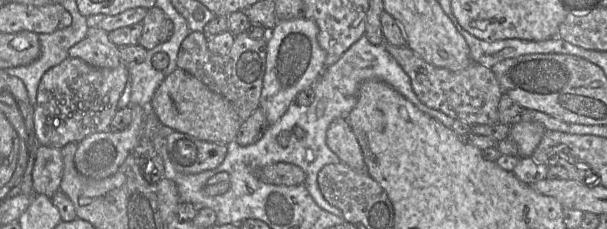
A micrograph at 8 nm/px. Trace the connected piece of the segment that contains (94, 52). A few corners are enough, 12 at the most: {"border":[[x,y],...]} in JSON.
{"border":[[90,28],[68,55],[99,68],[123,63],[107,31]]}

